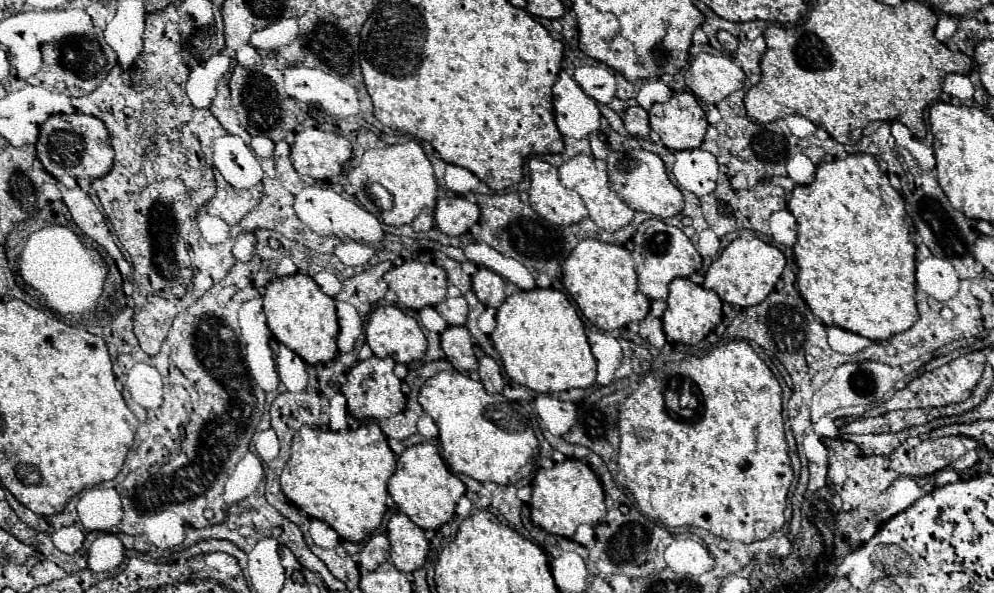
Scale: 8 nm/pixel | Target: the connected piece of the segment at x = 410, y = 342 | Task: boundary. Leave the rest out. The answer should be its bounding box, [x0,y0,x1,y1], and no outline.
[366,305,426,361]

